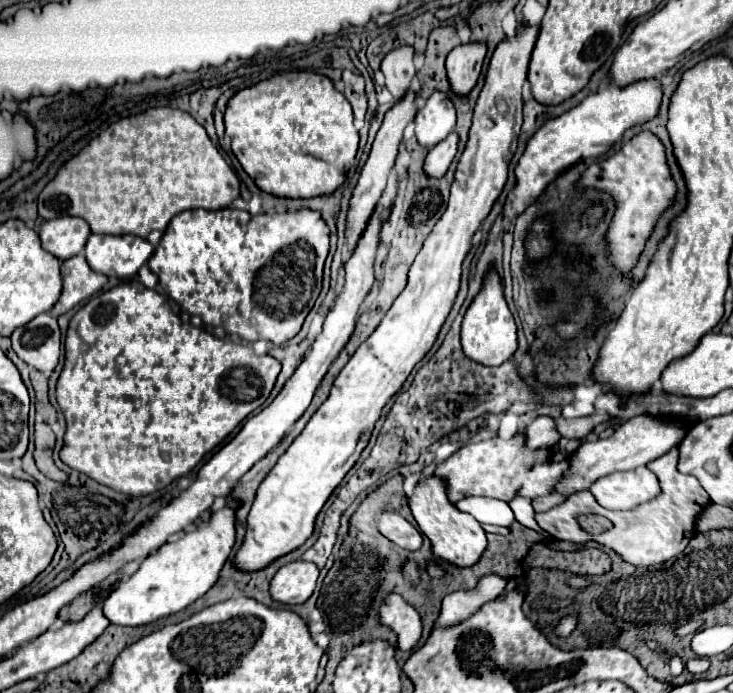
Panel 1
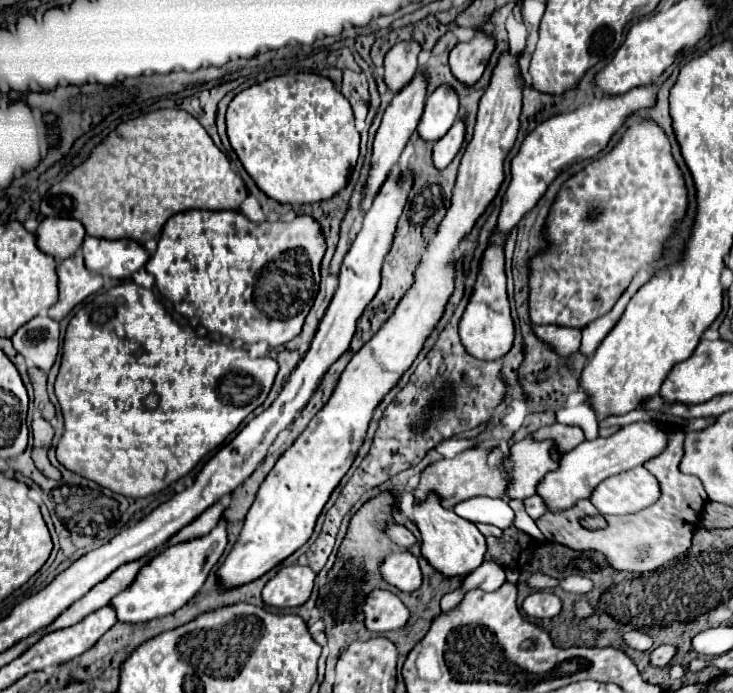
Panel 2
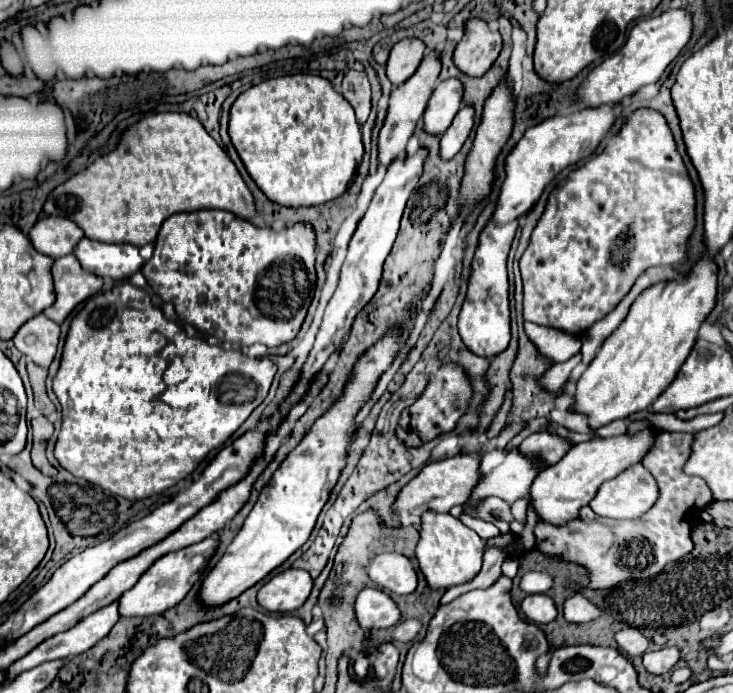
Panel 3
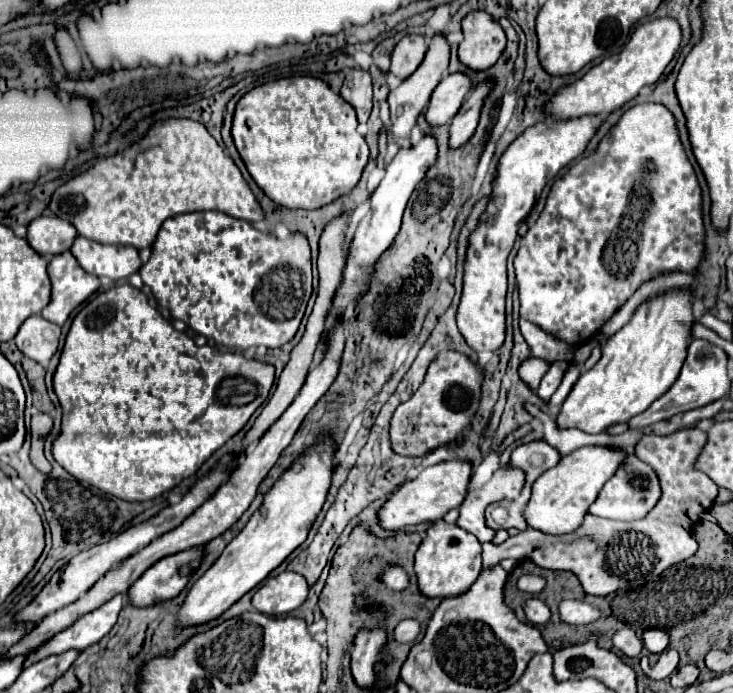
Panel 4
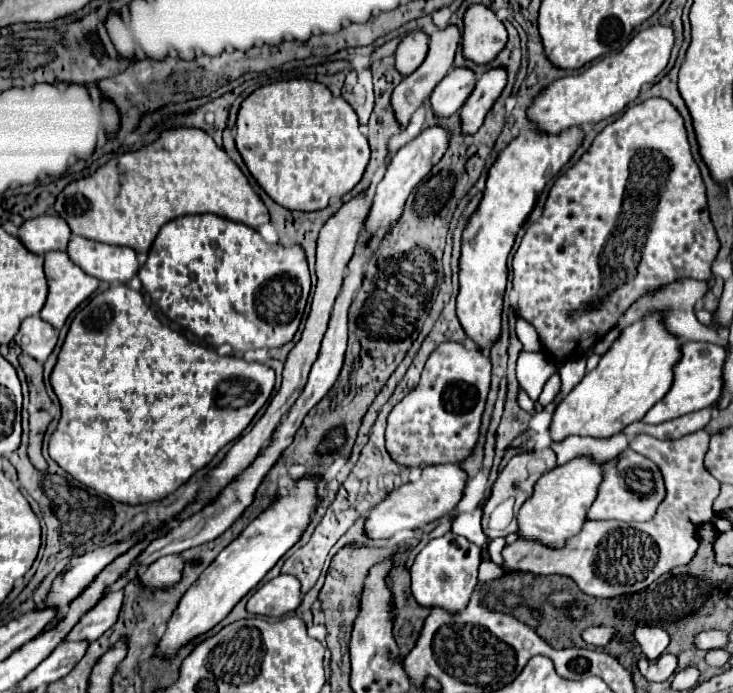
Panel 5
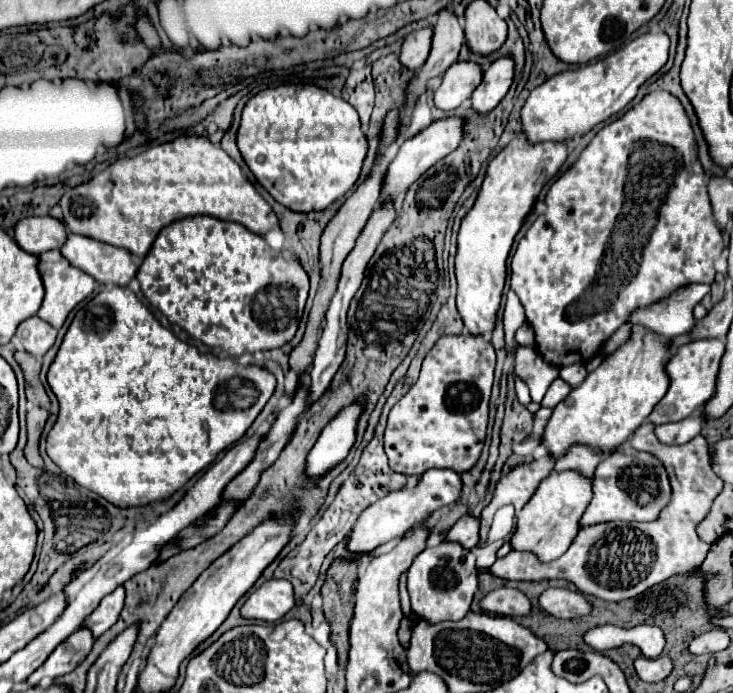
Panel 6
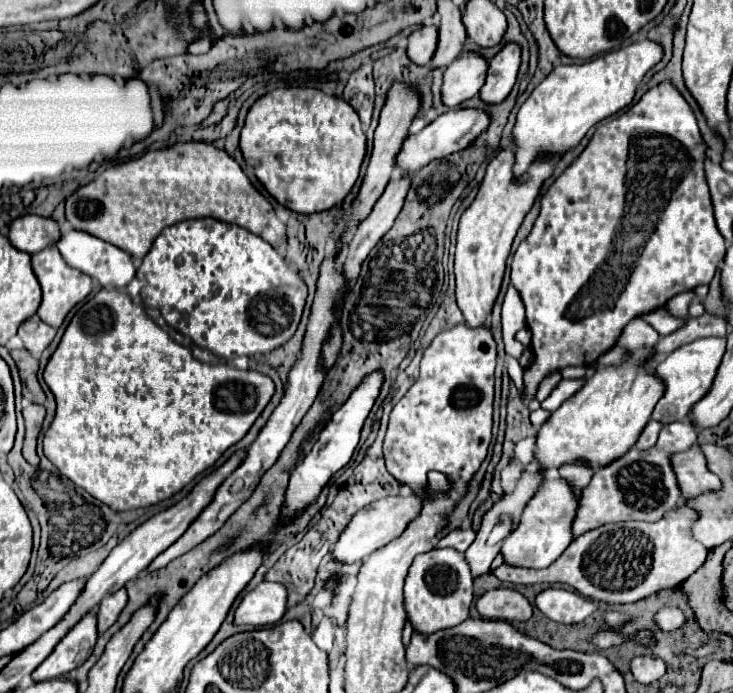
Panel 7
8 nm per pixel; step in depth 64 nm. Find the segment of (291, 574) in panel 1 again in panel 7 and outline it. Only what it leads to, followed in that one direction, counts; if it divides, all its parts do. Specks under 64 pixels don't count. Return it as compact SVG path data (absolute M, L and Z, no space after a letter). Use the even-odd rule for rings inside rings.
M260 582L252 592L244 596L236 608L234 624L270 626L276 624L288 608L288 590L278 582Z

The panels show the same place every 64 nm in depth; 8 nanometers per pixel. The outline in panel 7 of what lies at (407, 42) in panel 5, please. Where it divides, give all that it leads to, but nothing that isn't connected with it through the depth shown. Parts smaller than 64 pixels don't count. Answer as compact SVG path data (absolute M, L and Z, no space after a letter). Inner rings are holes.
M424 26L420 30L414 30L408 36L408 48L406 54L416 66L426 66L432 58L432 52L436 48L436 28Z

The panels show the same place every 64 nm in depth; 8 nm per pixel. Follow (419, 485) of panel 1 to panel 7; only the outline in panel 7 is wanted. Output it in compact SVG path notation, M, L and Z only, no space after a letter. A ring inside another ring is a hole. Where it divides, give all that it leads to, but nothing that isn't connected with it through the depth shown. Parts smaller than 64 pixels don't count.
M432 548L430 552L416 556L414 564L410 566L404 584L404 606L410 614L412 626L422 634L432 634L440 628L456 626L468 616L472 592L474 578L466 556L454 548Z

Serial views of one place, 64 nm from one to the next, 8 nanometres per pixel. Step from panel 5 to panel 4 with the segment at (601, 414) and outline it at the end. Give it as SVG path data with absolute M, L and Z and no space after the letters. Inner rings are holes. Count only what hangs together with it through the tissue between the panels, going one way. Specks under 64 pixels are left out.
M698 286L692 288L668 288L662 290L646 302L642 302L630 322L620 328L614 336L608 338L608 342L602 346L602 356L596 362L594 368L584 372L578 382L574 384L572 392L568 394L556 422L560 428L582 428L584 432L600 434L606 426L614 422L628 422L632 416L644 412L654 400L658 400L678 378L680 368L686 360L686 350L692 340L692 326L698 322L694 316L694 302L698 298Z

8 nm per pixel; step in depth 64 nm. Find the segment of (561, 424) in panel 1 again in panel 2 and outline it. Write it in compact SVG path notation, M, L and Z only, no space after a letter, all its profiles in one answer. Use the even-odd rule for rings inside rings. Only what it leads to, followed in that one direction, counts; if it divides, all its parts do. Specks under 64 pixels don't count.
M560 422L540 428L534 436L536 438L552 438L554 444L560 448L560 452L568 452L568 450L576 448L580 442L584 442L584 432L580 426L566 426Z

